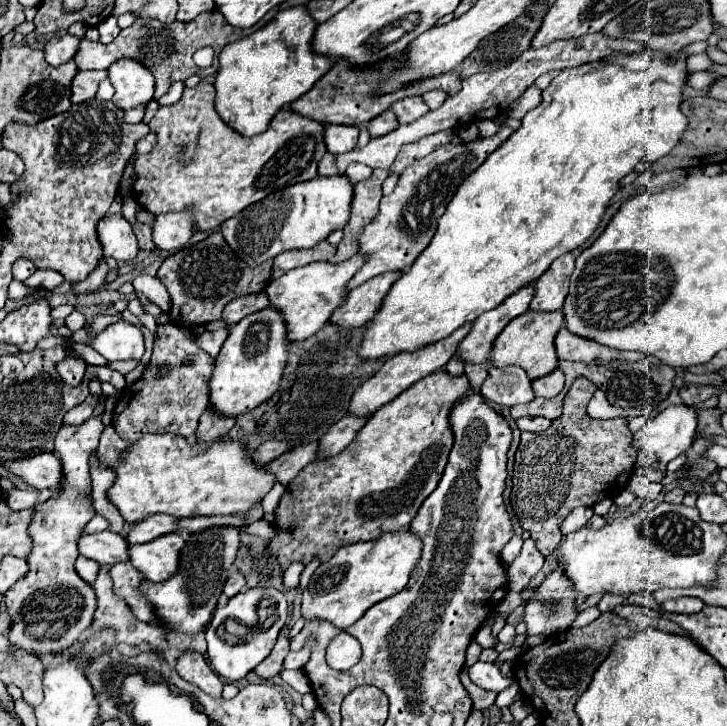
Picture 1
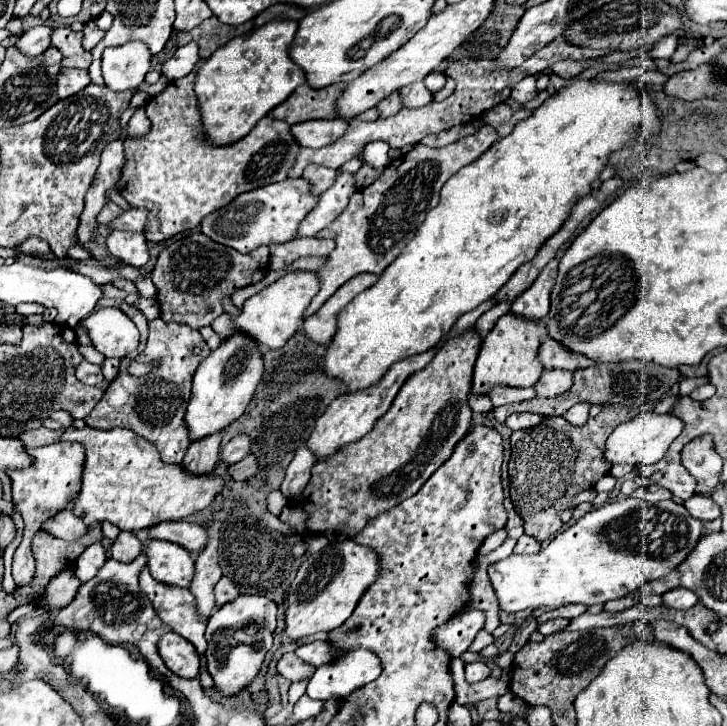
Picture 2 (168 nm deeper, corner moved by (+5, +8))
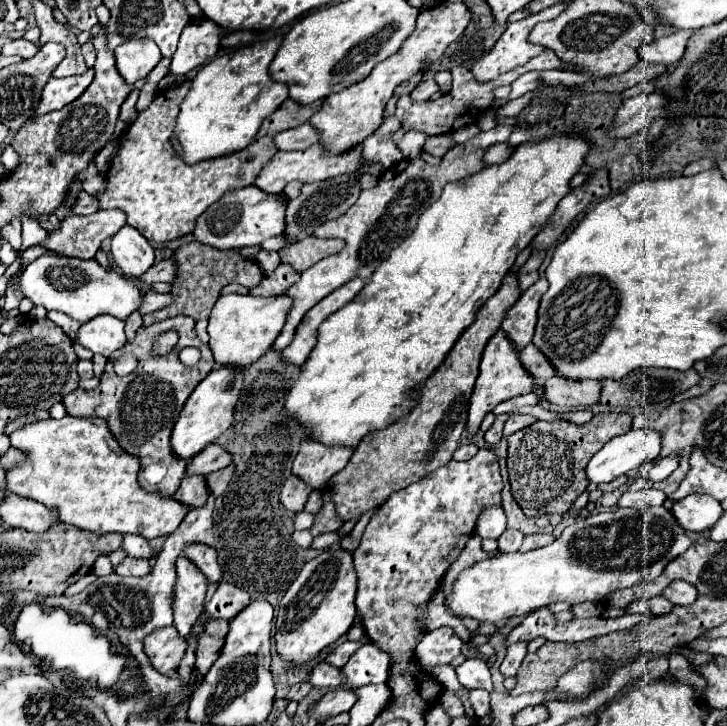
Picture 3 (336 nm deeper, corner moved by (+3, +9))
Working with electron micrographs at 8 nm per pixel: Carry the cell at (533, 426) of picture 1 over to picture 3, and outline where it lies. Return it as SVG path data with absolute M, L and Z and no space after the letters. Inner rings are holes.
M522 414L510 416L510 418L506 420L506 424L504 424L504 436L510 436L510 434L514 434L514 432L518 432L518 430L534 424L534 422L536 422L534 416L522 416Z

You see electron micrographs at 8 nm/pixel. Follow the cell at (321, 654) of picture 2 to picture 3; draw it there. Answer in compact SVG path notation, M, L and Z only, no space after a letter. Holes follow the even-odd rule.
M362 636L362 640L358 640L358 642L344 642L344 644L340 644L330 656L328 656L328 662L332 664L332 666L344 666L344 662L348 662L348 658L364 644L364 642L368 642L368 636Z

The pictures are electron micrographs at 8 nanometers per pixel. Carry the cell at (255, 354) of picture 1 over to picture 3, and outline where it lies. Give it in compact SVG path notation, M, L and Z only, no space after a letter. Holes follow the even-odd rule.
M238 368L212 370L196 386L188 402L184 404L184 410L180 412L176 426L172 428L172 454L176 452L176 458L190 460L200 450L204 450L204 446L214 442L232 424L232 410L234 410L234 404L238 402L240 388L242 388L242 370Z

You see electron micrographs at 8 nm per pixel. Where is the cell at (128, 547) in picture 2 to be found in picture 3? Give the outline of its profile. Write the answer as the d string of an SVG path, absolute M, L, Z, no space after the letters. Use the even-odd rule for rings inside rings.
M124 558L124 562L116 568L118 576L144 576L150 572L150 562L140 558Z

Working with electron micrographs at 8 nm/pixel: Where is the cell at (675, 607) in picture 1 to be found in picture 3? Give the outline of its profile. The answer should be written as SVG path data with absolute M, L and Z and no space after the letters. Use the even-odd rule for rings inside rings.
M676 580L676 582L670 582L668 588L664 588L662 596L666 600L670 600L672 604L676 604L676 606L688 606L688 604L692 604L696 600L698 590L690 582Z

